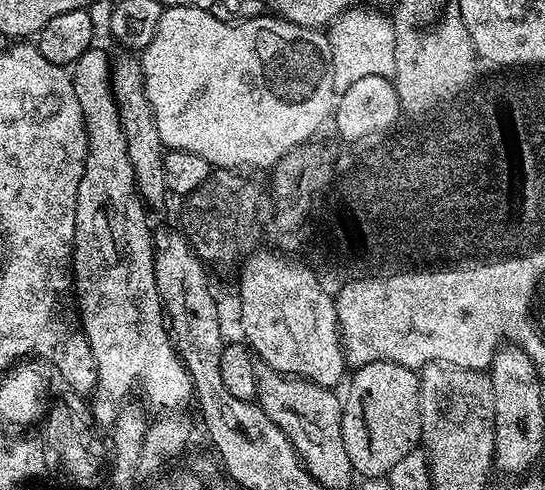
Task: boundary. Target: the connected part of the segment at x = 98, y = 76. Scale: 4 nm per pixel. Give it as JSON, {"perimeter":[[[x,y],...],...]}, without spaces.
{"perimeter":[[[90,47],[86,53],[79,55],[79,59],[71,67],[71,76],[73,78],[73,86],[75,87],[75,99],[79,99],[79,111],[83,111],[83,119],[85,120],[85,138],[89,144],[89,155],[85,159],[85,170],[83,171],[83,179],[79,179],[79,195],[75,203],[75,239],[73,240],[73,284],[75,286],[75,304],[81,315],[81,328],[84,329],[87,335],[87,343],[91,343],[91,355],[97,364],[97,388],[91,394],[93,400],[93,413],[91,417],[98,426],[112,426],[117,420],[117,413],[122,405],[130,400],[129,392],[138,385],[141,388],[141,393],[154,405],[159,411],[177,411],[183,403],[194,400],[193,384],[189,378],[189,373],[185,369],[185,365],[181,358],[177,355],[177,350],[171,340],[170,330],[167,328],[167,318],[163,312],[161,296],[157,290],[157,280],[155,279],[155,267],[153,266],[153,254],[155,252],[155,241],[149,231],[145,227],[145,213],[147,214],[146,206],[139,198],[137,184],[135,183],[135,175],[131,171],[131,159],[127,159],[127,139],[123,135],[123,123],[119,119],[119,107],[115,103],[115,95],[113,94],[113,84],[109,78],[109,70],[111,68],[110,54],[105,54],[98,47]]]}

